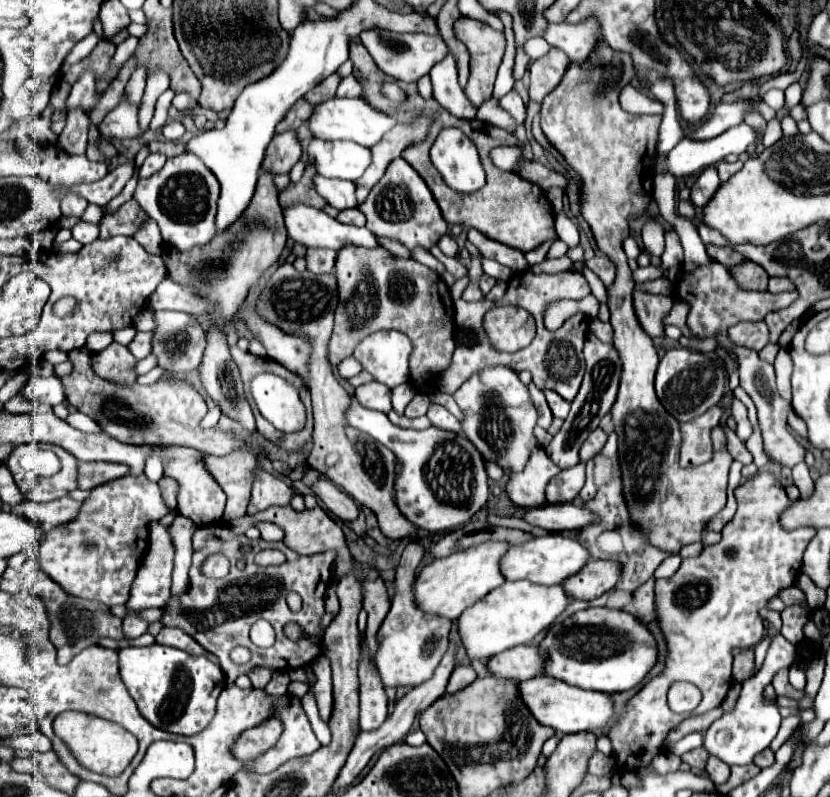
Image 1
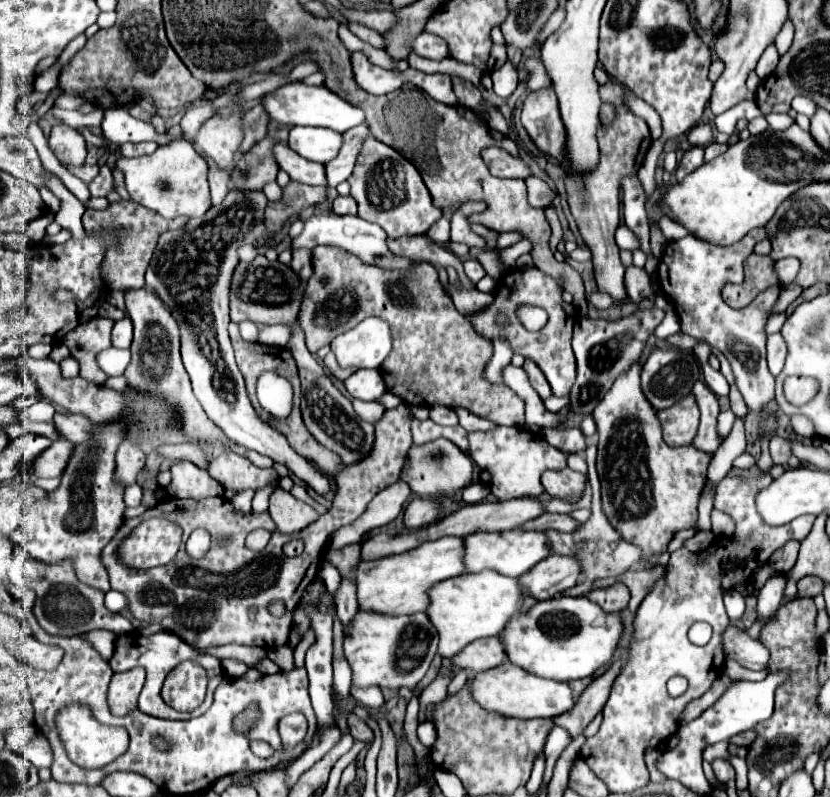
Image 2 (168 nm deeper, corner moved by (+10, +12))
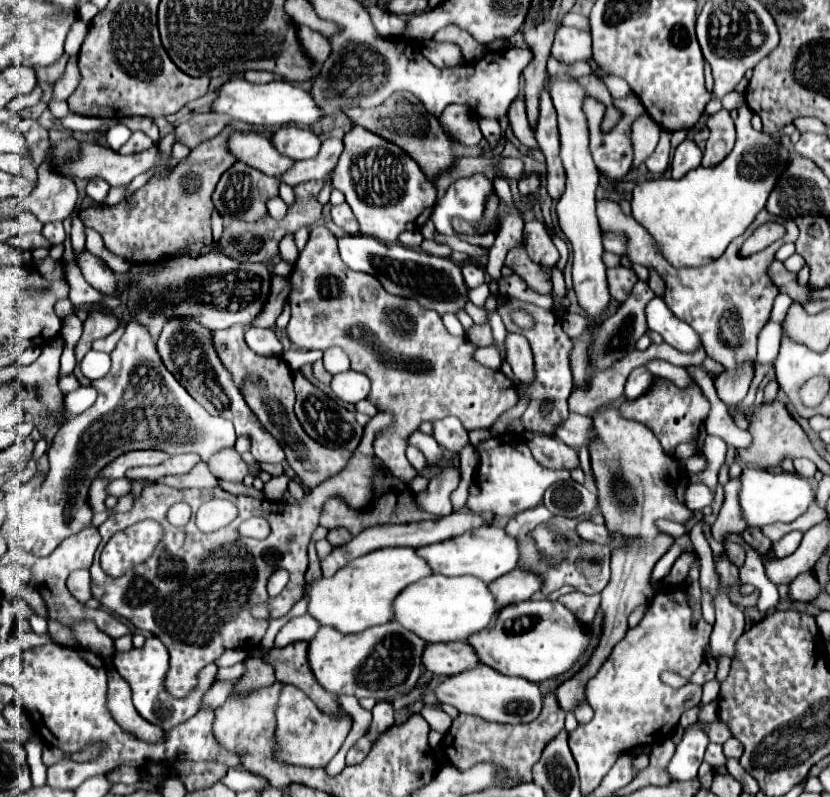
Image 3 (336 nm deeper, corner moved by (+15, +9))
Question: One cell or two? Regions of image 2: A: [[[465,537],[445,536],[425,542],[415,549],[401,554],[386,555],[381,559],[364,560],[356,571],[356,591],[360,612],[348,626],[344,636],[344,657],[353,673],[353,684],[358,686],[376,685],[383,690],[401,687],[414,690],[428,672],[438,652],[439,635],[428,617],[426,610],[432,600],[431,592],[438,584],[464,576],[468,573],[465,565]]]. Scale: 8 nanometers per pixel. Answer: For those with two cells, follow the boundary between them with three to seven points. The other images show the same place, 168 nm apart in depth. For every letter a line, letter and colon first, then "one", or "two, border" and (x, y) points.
A: two, border (360, 610), (371, 609), (388, 614), (425, 612)

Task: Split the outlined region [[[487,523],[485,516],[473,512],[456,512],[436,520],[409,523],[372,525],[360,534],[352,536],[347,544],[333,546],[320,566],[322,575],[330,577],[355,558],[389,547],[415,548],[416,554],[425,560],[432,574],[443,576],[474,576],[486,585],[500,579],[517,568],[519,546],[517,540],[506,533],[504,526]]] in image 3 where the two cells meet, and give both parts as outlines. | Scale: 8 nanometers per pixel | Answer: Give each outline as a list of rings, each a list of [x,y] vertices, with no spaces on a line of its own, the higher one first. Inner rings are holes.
[[[466,510],[466,512],[458,511],[456,513],[451,513],[448,516],[438,517],[436,520],[372,525],[370,528],[364,529],[360,534],[356,536],[353,535],[347,544],[333,546],[332,551],[320,561],[321,572],[322,575],[330,577],[333,573],[336,573],[337,569],[342,568],[342,566],[345,566],[348,562],[355,558],[360,558],[360,556],[365,554],[369,554],[370,552],[389,547],[418,549],[427,546],[427,544],[435,544],[435,542],[448,540],[448,538],[459,536],[464,532],[472,531],[473,528],[479,528],[480,526],[487,524],[485,516]]]
[[[492,522],[448,540],[427,544],[416,549],[416,554],[425,560],[432,574],[448,577],[474,576],[488,585],[517,568],[519,562],[517,540],[506,533],[504,526],[500,525],[498,528],[496,524]]]

